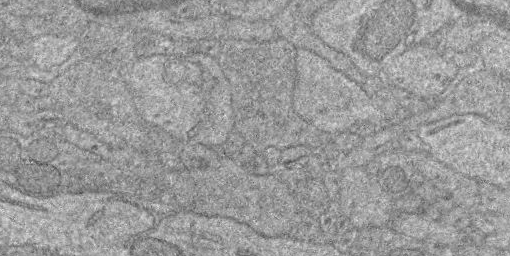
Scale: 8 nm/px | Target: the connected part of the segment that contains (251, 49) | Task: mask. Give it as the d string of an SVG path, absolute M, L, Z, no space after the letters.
M281 37L268 42L249 42L223 38L217 62L231 87L234 130L261 154L268 147L284 150L304 145L311 149L324 147L334 135L321 131L301 118L293 108L297 81L297 48Z

